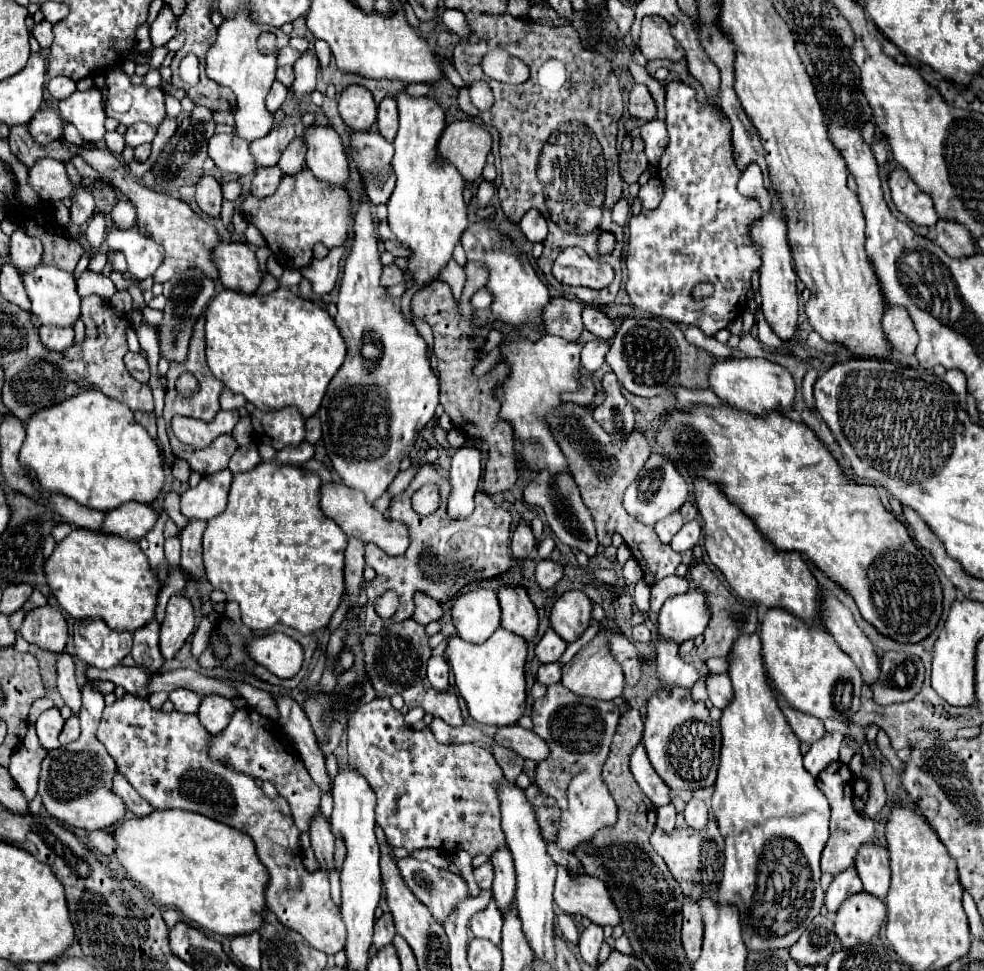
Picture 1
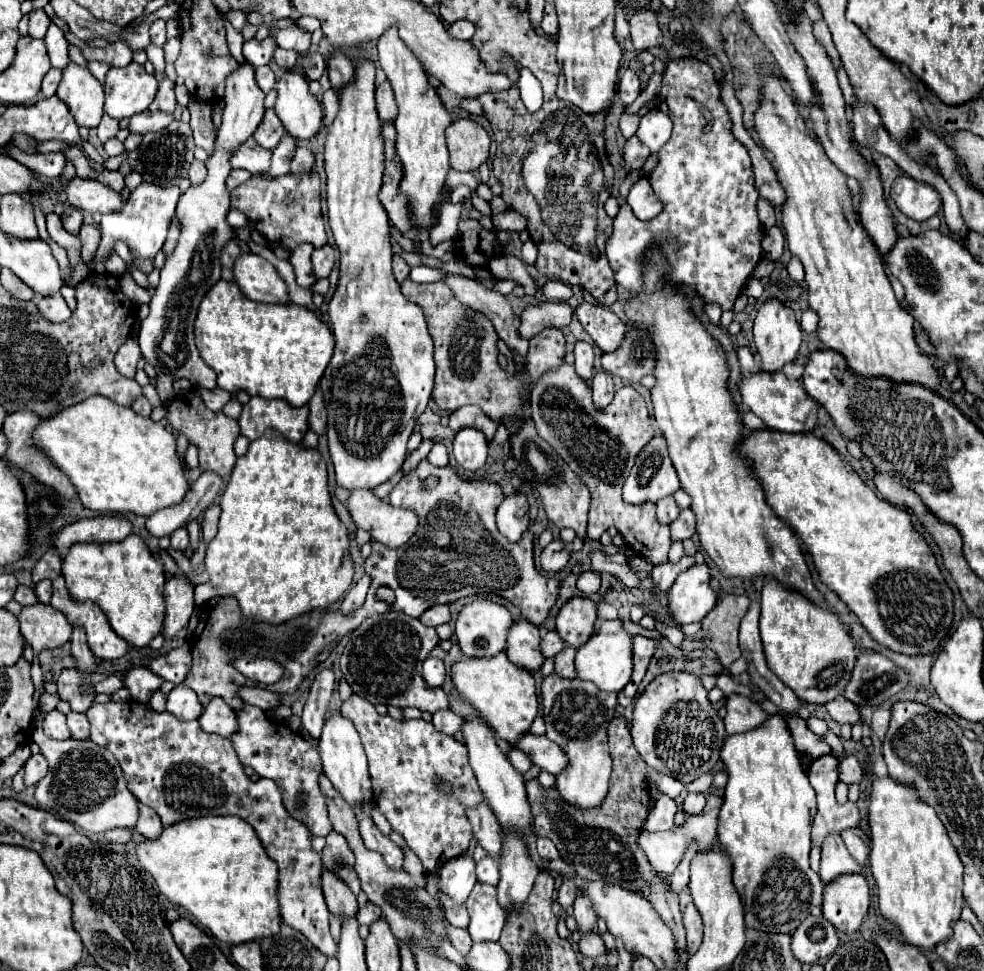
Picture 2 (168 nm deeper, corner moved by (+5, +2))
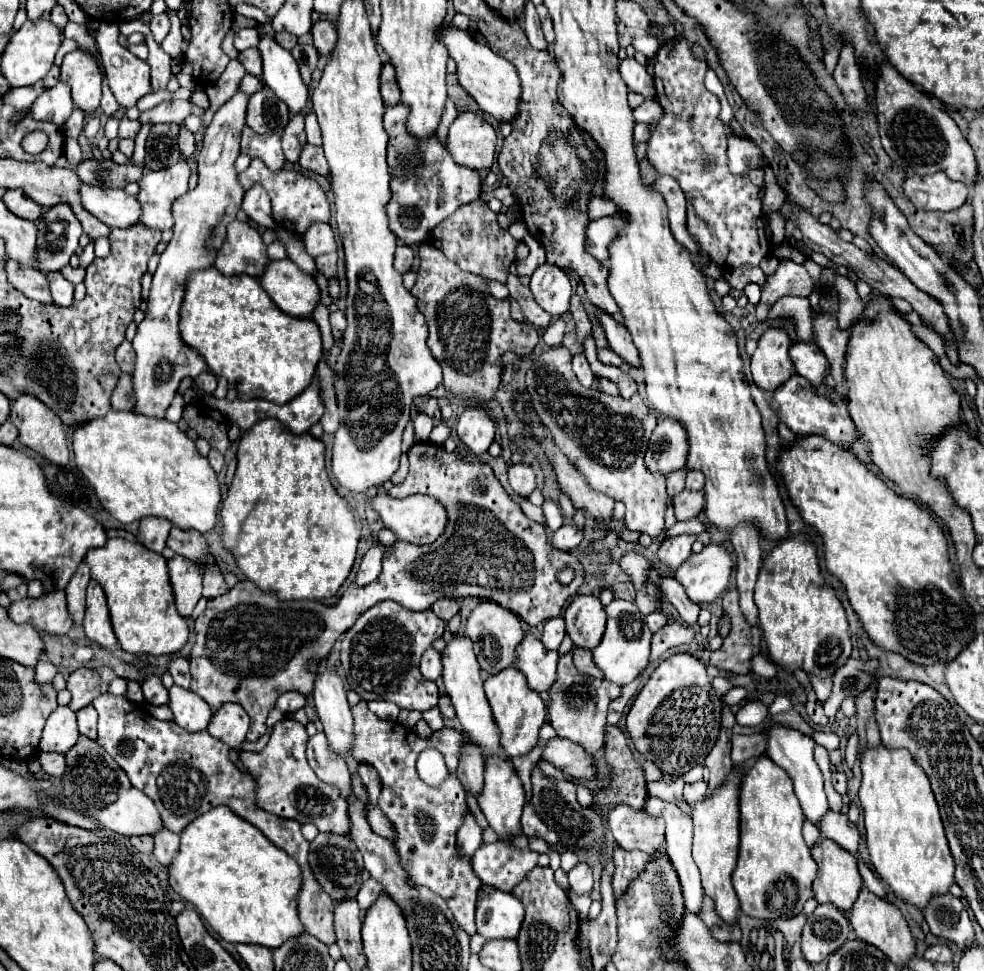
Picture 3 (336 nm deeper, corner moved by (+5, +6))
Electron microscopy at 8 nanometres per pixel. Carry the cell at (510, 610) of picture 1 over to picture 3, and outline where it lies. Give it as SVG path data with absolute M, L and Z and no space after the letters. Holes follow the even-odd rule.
M534 633L524 635L520 647L516 649L514 667L526 675L528 685L534 691L542 693L548 687L552 687L556 675L556 663L558 663L556 651L546 649L542 641L536 639Z

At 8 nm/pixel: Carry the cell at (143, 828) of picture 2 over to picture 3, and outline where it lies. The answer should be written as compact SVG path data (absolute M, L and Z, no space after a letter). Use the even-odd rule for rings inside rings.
M160 829L158 835L154 833L154 851L152 855L166 867L172 861L172 855L178 851L180 845L180 837L168 829Z

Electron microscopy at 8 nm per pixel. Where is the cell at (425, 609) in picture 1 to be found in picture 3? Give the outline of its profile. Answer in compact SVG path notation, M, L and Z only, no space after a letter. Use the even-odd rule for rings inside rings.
M438 599L432 607L436 617L440 617L442 621L450 621L456 613L458 613L458 603L454 599Z

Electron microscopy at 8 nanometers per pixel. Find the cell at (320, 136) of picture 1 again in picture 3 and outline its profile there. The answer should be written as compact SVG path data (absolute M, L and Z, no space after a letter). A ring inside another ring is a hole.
M266 35L258 45L264 61L262 79L274 95L288 105L290 115L298 115L310 103L310 89L302 81L298 63L294 61L292 53L282 49L274 37Z

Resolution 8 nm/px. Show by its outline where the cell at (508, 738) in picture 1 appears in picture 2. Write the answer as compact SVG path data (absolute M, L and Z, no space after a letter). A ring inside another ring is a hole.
M526 733L514 747L522 749L532 759L534 765L538 765L540 769L552 775L560 775L560 771L568 767L568 757L564 755L564 751L544 735L538 737L538 735Z

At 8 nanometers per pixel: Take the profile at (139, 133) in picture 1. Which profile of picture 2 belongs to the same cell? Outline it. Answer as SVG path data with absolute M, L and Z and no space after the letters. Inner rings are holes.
M144 111L144 113L138 113L130 119L130 131L132 133L140 133L140 135L146 135L150 131L160 131L164 127L168 127L172 121L176 119L174 113L164 113L164 111Z

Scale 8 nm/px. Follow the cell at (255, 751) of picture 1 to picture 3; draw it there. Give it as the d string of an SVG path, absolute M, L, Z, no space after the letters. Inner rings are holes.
M282 719L272 727L270 741L264 751L240 751L244 767L252 773L258 783L258 805L264 811L276 813L286 819L296 819L300 823L314 823L326 833L348 833L348 803L344 803L336 787L328 787L316 777L306 759L308 733L302 723L292 719Z

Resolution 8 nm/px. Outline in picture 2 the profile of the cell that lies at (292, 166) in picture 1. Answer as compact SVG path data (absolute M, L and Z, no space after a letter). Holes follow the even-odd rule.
M300 145L298 149L296 149L296 153L294 153L294 157L292 157L292 173L308 173L308 171L312 171L312 167L314 167L314 153L308 149L308 147L304 147L304 145Z

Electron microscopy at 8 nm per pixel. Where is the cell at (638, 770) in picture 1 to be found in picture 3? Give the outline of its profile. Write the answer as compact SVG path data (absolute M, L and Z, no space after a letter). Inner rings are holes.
M650 797L646 801L646 813L650 817L662 817L666 821L666 843L668 843L668 859L680 879L680 887L682 887L682 895L684 895L684 905L688 911L696 913L700 909L700 899L704 895L702 891L702 885L700 885L700 871L690 855L690 847L692 847L692 819L682 813L674 803L668 803L668 801L662 801L662 799L656 799L656 797Z

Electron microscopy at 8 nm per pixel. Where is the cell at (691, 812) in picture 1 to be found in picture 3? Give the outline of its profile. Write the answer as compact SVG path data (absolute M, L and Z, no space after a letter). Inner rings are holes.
M696 781L696 783L690 783L690 785L684 785L684 799L690 805L696 805L706 795L706 787L708 787L706 781Z

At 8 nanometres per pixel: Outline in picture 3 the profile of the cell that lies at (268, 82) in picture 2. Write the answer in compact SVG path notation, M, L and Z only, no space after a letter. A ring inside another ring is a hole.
M246 49L240 53L240 63L246 67L248 73L260 77L262 75L262 55L258 49Z

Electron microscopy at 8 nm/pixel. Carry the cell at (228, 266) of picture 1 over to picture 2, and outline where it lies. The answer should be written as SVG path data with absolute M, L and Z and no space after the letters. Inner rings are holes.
M242 253L236 259L234 281L240 285L242 293L254 301L284 305L292 303L288 287L276 267L254 253Z

